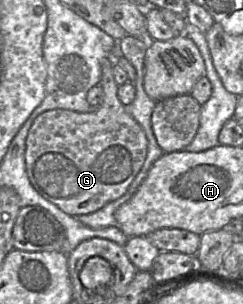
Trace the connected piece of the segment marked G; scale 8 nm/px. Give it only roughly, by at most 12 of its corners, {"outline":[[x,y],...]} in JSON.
{"outline":[[103,60],[87,113],[44,111],[26,138],[36,191],[72,216],[123,196],[148,140]]}

